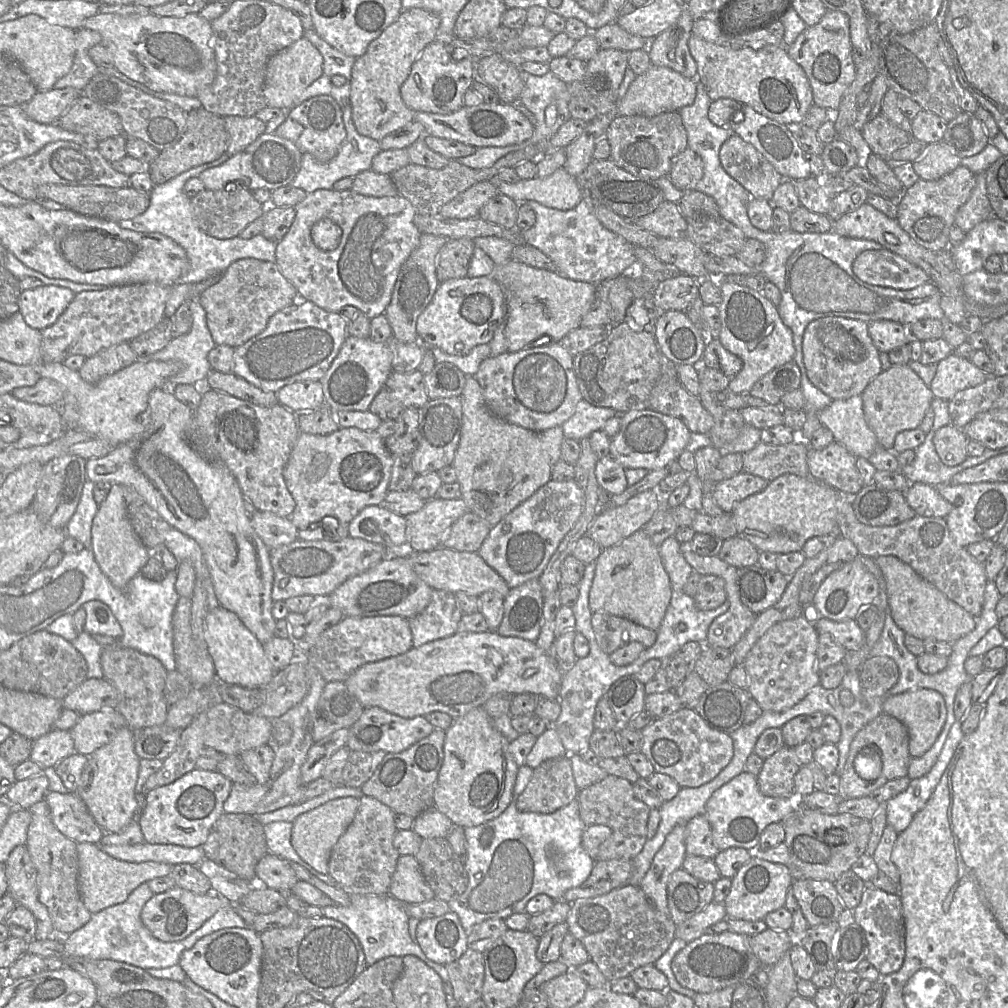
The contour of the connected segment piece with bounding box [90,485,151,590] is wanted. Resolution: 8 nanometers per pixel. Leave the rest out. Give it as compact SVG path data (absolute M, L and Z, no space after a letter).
M111 485L106 499L99 505L92 522L90 549L103 574L121 590L141 572L141 568L151 555L151 551L141 543L133 530L121 485Z

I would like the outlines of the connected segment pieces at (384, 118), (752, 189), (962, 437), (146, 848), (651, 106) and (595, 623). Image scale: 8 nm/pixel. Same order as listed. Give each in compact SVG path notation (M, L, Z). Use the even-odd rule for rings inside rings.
M421 8L402 10L398 18L379 37L370 42L365 54L355 59L350 82L350 104L352 121L359 134L380 141L386 135L413 121L414 111L409 109L403 102L400 88L421 52L437 39L439 25L439 17L432 12Z
M731 134L720 147L719 159L724 170L741 184L752 198L771 202L776 188L783 181L772 164L750 143L737 134Z
M953 425L939 428L933 438L936 452L946 466L957 466L968 457L969 438Z
M170 844L99 845L101 850L113 858L126 862L154 861L175 865L186 863L198 867L205 859L202 847L187 848Z
M651 65L642 75L636 76L617 108L619 116L640 115L653 117L665 112L679 111L693 104L696 97L696 80L663 66Z
M592 613L591 624L598 646L607 655L612 654L619 648L622 648L631 642L639 642L645 648L649 648L653 646L657 640L657 631L640 626L625 618L606 613Z

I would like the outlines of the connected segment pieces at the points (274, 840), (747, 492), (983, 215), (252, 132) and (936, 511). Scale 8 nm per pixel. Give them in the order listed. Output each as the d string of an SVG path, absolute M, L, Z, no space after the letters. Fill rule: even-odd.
M283 821L264 825L264 836L269 853L288 862L295 862L321 881L331 886L337 886L328 874L316 871L299 857L291 845L292 826L293 823Z
M744 471L719 481L713 488L713 497L724 512L732 512L734 507L746 497L763 491L769 481Z
M986 171L975 175L975 186L968 201L962 205L955 216L955 226L965 233L979 223L994 217L987 197Z
M226 116L223 117L223 120L228 133L226 154L229 157L244 150L263 135L266 129L266 123L260 121L255 116Z
M911 483L905 491L910 507L919 516L945 518L953 508L936 487L925 483Z

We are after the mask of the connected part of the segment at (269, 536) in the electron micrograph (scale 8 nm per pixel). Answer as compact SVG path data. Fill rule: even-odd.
M258 510L250 517L255 532L269 549L288 545L298 539L299 529L289 518Z

